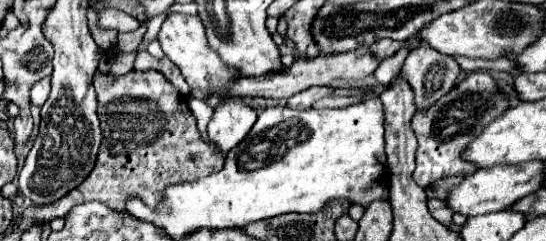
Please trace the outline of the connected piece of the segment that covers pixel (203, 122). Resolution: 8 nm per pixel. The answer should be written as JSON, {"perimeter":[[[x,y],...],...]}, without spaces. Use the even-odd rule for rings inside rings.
{"perimeter":[[[194,96],[188,98],[188,107],[197,120],[197,128],[202,138],[208,143],[208,145],[210,145],[210,147],[212,147],[212,149],[214,149],[214,151],[216,151],[216,153],[220,153],[220,151],[212,145],[212,141],[208,139],[206,131],[214,109],[208,106],[207,103],[195,98]]]}

